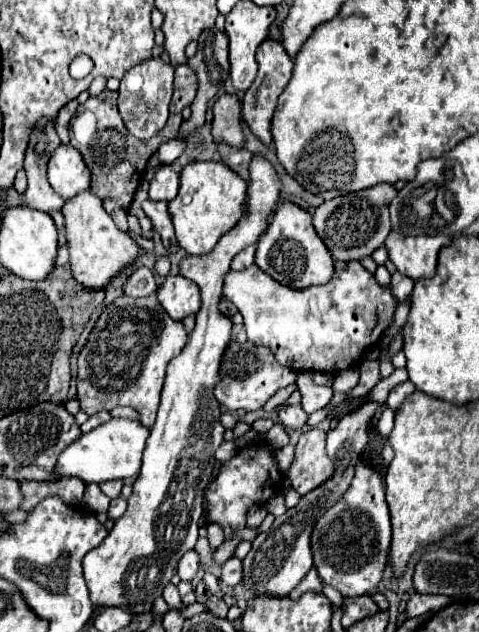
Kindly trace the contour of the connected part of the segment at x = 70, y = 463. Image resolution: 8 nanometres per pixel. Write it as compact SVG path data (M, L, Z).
M111 419L109 423L97 427L91 433L81 435L63 455L59 455L57 473L61 477L79 477L85 483L103 483L109 479L133 477L141 469L141 455L151 429L131 419Z

